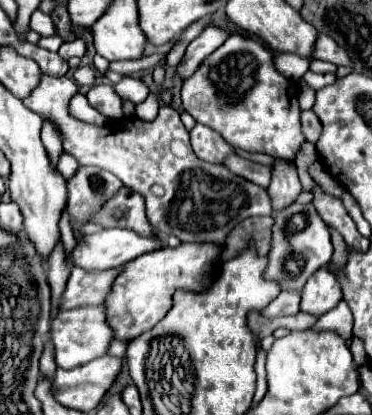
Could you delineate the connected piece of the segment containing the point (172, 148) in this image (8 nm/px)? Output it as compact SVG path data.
M41 75L39 85L29 93L29 97L23 99L23 105L35 111L37 115L41 115L43 121L53 123L59 129L63 151L73 155L81 167L93 165L93 167L107 169L115 177L119 177L125 187L141 193L147 205L147 219L161 237L175 235L181 239L181 243L223 243L227 233L235 227L235 223L247 217L253 217L253 215L273 213L271 199L263 187L231 173L225 165L205 163L195 157L191 143L189 143L189 131L183 127L179 113L171 105L163 105L155 121L141 121L139 117L125 117L121 121L113 121L103 127L97 127L97 125L81 123L67 113L69 99L75 93L77 93L77 87L71 79Z

